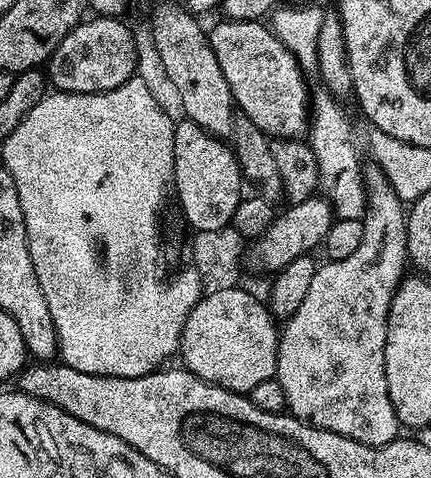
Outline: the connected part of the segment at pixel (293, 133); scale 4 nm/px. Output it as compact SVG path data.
M261 20L220 21L208 36L212 51L216 51L216 63L220 63L224 79L228 79L235 106L271 138L301 138L312 121L312 89L306 86L307 74L298 60L280 43L269 24Z

